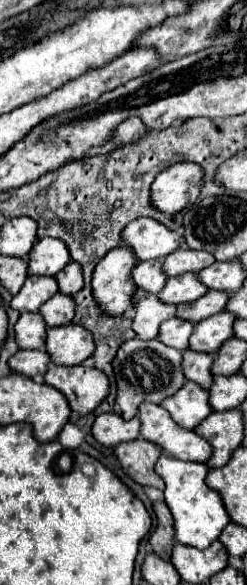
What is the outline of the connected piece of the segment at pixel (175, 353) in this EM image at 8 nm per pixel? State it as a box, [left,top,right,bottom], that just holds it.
[112,338,182,420]

